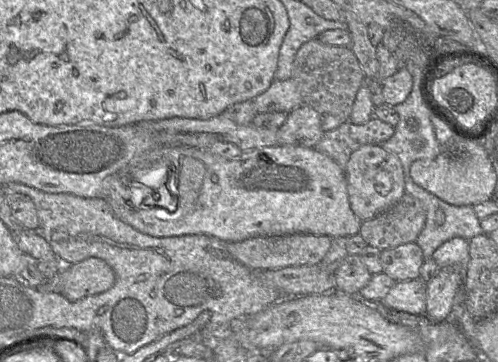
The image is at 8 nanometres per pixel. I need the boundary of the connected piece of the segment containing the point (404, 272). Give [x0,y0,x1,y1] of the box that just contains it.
[380,242,424,282]

